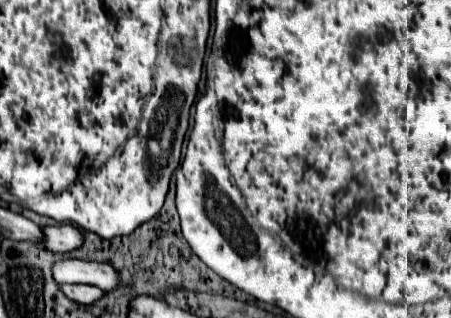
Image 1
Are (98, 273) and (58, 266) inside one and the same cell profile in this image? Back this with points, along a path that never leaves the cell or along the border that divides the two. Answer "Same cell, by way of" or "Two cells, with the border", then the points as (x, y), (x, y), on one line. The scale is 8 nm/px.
Same cell, by way of (78, 275)

